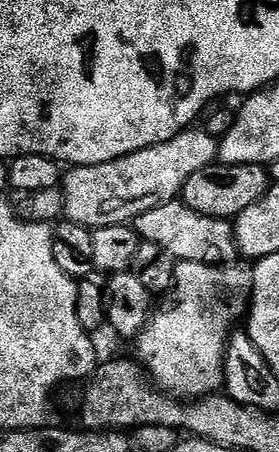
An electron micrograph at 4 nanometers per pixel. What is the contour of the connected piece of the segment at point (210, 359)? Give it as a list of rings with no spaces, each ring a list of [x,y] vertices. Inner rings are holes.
[[[178,262],[176,276],[172,289],[161,299],[162,307],[157,307],[156,313],[151,317],[150,323],[146,325],[145,330],[138,335],[136,345],[138,345],[137,361],[144,367],[147,375],[156,383],[158,389],[166,391],[167,394],[173,394],[175,398],[183,400],[197,400],[213,395],[221,391],[224,386],[224,367],[226,365],[226,351],[228,343],[232,337],[234,325],[238,321],[247,317],[248,311],[252,306],[252,295],[254,292],[254,275],[249,269],[241,270],[238,264],[213,264],[207,262]]]

